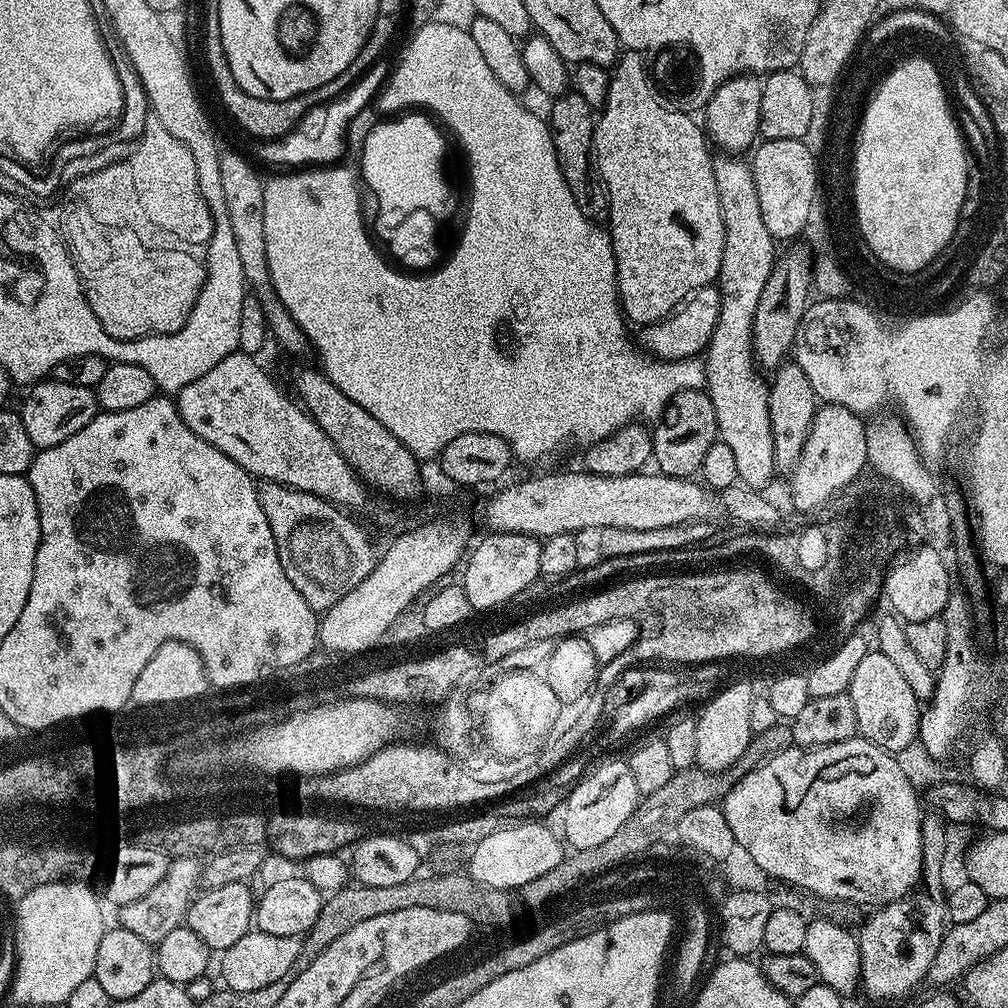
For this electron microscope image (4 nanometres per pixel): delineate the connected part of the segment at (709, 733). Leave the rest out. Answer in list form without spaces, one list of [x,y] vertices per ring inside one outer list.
[[[729,683],[720,689],[711,700],[699,709],[700,716],[695,717],[696,733],[694,750],[696,751],[695,767],[702,772],[725,772],[738,758],[742,750],[752,740],[753,734],[749,725],[749,707],[754,689],[748,684]]]

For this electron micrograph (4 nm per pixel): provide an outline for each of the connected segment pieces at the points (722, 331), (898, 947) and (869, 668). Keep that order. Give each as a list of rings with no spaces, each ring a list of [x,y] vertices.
[[[720,154],[713,159],[712,169],[714,182],[718,186],[718,202],[722,206],[726,246],[722,250],[722,266],[718,277],[720,290],[718,326],[714,326],[714,334],[703,357],[704,383],[710,402],[714,402],[719,439],[726,446],[730,446],[730,454],[734,454],[737,481],[746,488],[764,490],[766,489],[764,487],[771,482],[772,476],[777,475],[777,470],[774,462],[774,434],[770,430],[768,384],[760,377],[762,372],[752,349],[752,331],[754,314],[758,310],[758,298],[762,298],[762,290],[778,259],[776,241],[773,240],[770,230],[766,230],[766,222],[762,222],[762,206],[758,206],[758,190],[754,186],[751,163],[736,154]]]
[[[909,894],[901,900],[877,907],[876,912],[864,925],[859,925],[860,941],[860,988],[868,996],[904,996],[920,982],[925,981],[930,966],[934,962],[934,954],[938,954],[938,946],[946,931],[946,904],[943,899],[935,900],[932,896],[916,896]]]
[[[869,650],[866,658],[854,670],[848,687],[850,702],[854,702],[854,718],[859,739],[869,740],[883,752],[893,754],[905,750],[914,743],[920,734],[922,703],[910,690],[901,671],[897,669],[886,654],[879,650]]]

